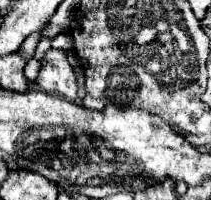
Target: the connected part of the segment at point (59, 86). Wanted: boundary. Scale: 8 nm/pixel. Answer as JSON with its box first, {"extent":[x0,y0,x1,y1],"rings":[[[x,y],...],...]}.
{"extent":[36,49,78,101],"rings":[[[50,49],[42,59],[42,69],[36,79],[38,87],[46,93],[58,93],[68,101],[76,101],[78,87],[74,71],[62,49]]]}

